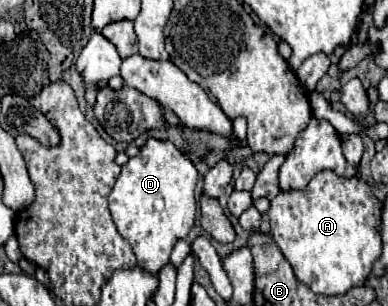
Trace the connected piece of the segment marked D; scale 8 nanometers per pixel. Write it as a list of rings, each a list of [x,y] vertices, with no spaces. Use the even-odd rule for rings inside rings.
[[[148,138],[142,144],[138,156],[130,158],[122,166],[122,172],[110,192],[110,212],[116,222],[118,232],[130,242],[130,246],[136,254],[138,266],[142,270],[146,270],[150,274],[158,274],[158,270],[170,262],[170,252],[172,252],[174,244],[180,238],[186,238],[186,234],[190,232],[190,228],[194,224],[194,212],[196,212],[196,200],[194,200],[196,180],[198,180],[198,172],[196,172],[192,160],[168,140]]]

